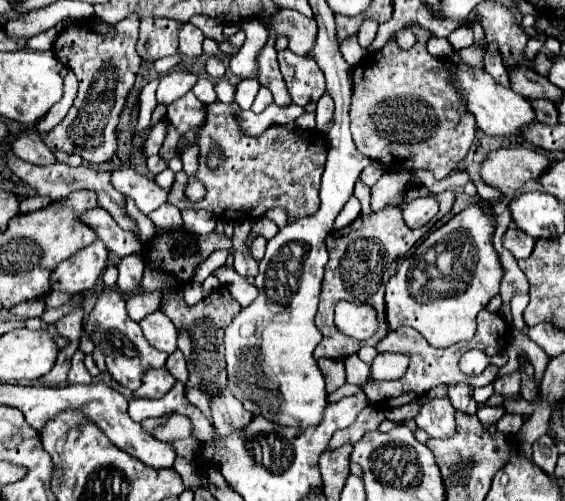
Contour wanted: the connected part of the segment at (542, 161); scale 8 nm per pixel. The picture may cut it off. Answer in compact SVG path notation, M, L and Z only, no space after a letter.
M498 148L484 158L480 176L488 186L502 190L511 201L518 190L528 180L536 180L536 172L544 172L544 168L548 168L548 158L540 152L530 148Z

